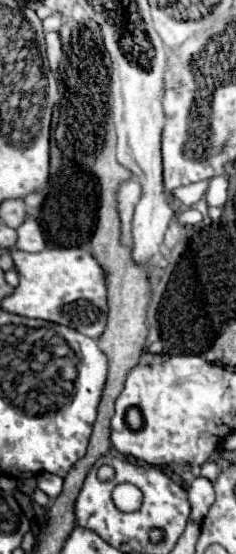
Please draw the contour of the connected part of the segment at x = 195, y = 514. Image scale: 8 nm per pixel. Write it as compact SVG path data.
M195 477L193 483L189 485L189 503L191 503L189 519L195 525L201 525L205 513L213 505L213 501L215 501L213 483L209 479L205 479L205 477Z

